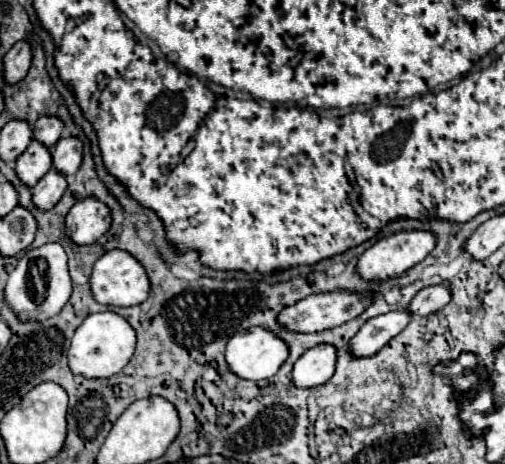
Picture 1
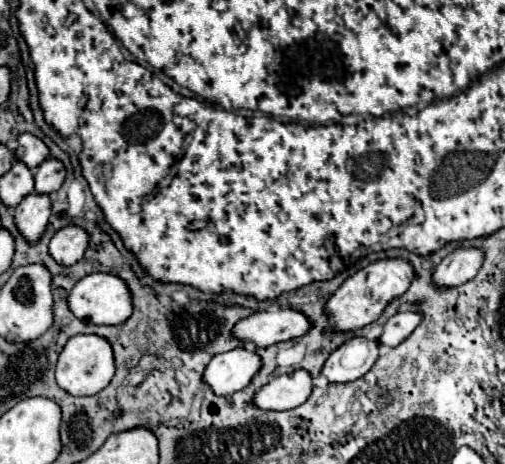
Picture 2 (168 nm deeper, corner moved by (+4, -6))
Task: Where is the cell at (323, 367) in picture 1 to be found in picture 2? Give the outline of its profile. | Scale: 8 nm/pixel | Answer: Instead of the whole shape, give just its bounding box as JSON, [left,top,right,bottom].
[253,370,313,410]

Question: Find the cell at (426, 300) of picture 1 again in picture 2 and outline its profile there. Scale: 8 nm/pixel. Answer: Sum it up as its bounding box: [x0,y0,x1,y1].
[377,312,421,346]

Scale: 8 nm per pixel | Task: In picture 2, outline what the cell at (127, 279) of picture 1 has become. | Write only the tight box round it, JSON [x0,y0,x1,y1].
[67,272,133,326]

